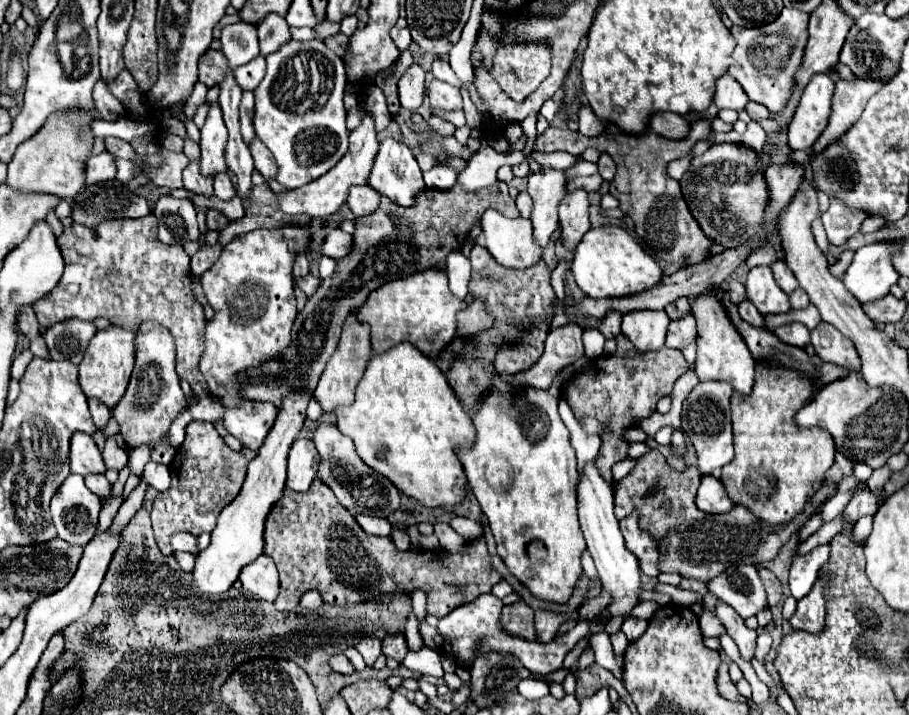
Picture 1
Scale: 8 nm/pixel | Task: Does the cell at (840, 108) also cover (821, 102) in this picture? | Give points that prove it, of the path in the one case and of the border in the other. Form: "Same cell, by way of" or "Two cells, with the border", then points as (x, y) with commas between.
Two cells, with the border (807, 151), (813, 147), (815, 141), (819, 139), (821, 133), (823, 133), (828, 125), (828, 120), (831, 116), (831, 99), (835, 92), (836, 82)

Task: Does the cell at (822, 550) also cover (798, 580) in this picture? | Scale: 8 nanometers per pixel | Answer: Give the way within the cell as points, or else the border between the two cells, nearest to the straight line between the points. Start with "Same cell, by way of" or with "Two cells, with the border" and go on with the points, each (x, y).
Same cell, by way of (810, 567)

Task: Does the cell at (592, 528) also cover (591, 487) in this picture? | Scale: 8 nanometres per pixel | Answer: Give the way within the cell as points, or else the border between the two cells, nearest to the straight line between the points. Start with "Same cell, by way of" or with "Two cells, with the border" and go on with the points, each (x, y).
Same cell, by way of (592, 507)

